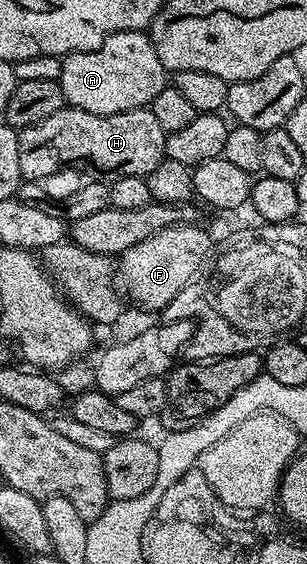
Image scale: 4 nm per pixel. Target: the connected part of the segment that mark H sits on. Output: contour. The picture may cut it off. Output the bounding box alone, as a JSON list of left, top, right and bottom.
[18,107,167,182]

